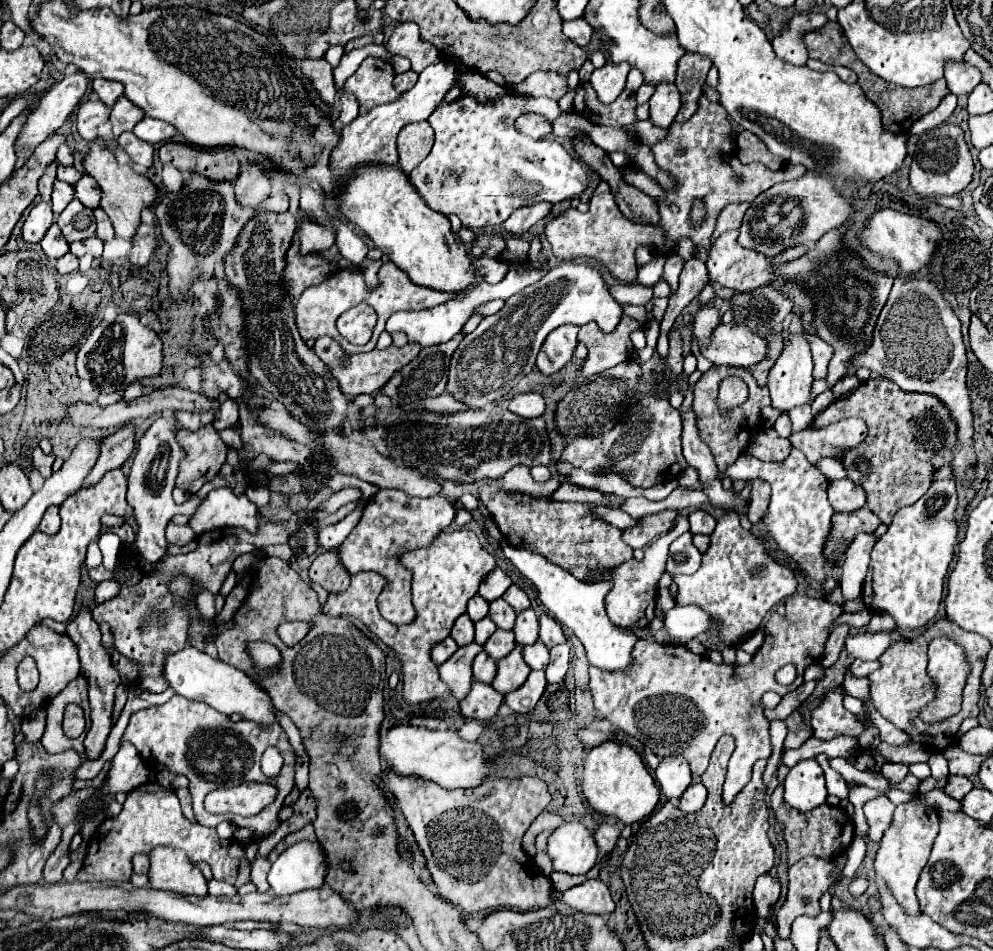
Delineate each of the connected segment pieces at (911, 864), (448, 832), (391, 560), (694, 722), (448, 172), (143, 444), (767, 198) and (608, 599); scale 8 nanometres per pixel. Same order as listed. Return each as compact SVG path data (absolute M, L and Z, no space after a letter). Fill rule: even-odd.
M905 802L895 808L893 824L881 840L881 846L879 846L879 852L875 858L875 872L877 872L877 876L881 876L885 880L887 888L891 890L895 900L903 906L907 916L921 914L919 900L915 896L915 884L921 874L921 868L929 860L937 830L939 830L939 812L937 810L923 806L923 804L915 804L915 802Z
M383 772L381 778L395 794L443 900L463 912L499 906L511 910L549 906L553 886L521 848L525 830L551 800L545 782L527 776L517 780L487 778L475 788L447 790L415 778L397 778L391 772Z
M379 490L363 510L361 522L337 548L337 556L349 574L361 570L375 570L383 574L387 584L378 596L377 605L385 620L393 624L409 624L415 618L411 608L411 572L407 572L397 558L413 548L427 546L441 530L455 518L455 506L443 496L411 498L403 490Z
M791 596L787 598L787 612L785 616L773 614L765 626L765 642L759 648L759 652L753 656L753 660L747 666L737 664L713 664L705 656L697 656L689 652L685 646L677 644L659 644L659 642L643 642L639 640L635 644L635 668L629 668L627 672L599 672L599 668L591 668L591 694L595 700L595 708L601 712L605 720L609 720L615 730L623 732L625 736L637 738L645 750L653 750L659 758L685 758L689 762L691 774L701 776L705 772L705 766L709 762L709 756L713 752L713 746L723 734L731 734L735 738L735 752L729 760L726 779L723 785L722 798L725 804L730 804L735 794L749 782L751 778L751 766L759 758L769 758L771 744L769 744L769 720L763 716L761 696L769 690L777 692L779 696L785 696L803 682L803 670L817 662L823 644L829 636L831 622L843 612L841 606L825 602L821 598L809 598L809 596ZM785 664L793 664L797 668L797 678L793 684L783 686L775 680L775 672L783 668Z
M465 96L435 108L429 124L435 130L435 144L429 156L409 174L411 184L431 210L445 216L459 216L465 228L479 230L499 226L515 210L535 202L557 204L587 188L587 172L559 142L529 140L513 128L517 116L544 114L554 121L563 113L557 101L547 97L513 96L499 102L479 104Z
M173 412L159 416L151 424L151 428L143 434L143 438L139 440L139 450L135 454L135 460L133 460L133 466L129 472L127 502L135 508L133 516L139 524L139 530L135 536L135 546L141 554L141 558L147 562L157 562L163 558L165 548L167 548L165 526L167 526L169 518L177 514L192 516L202 502L201 498L194 496L190 499L188 507L179 507L171 498L171 492L175 488L177 468L185 460L185 450L179 446L177 438L175 438L177 430L179 430L179 424L177 424L177 418ZM165 450L169 450L167 456L163 456Z
M805 174L789 182L779 182L769 190L761 192L751 202L751 206L747 208L741 220L737 242L743 248L749 248L767 258L773 258L783 250L789 250L801 244L809 246L817 242L829 230L839 228L847 220L849 212L851 212L849 202L839 196L829 176Z
M687 516L679 518L679 522L665 534L665 536L657 536L655 540L651 540L651 544L645 548L645 558L643 560L629 560L625 564L619 564L611 570L595 570L589 574L591 582L611 582L611 590L605 596L605 610L611 622L615 622L617 626L625 626L625 628L645 628L649 626L649 622L653 620L653 610L655 610L655 594L657 594L657 582L665 572L665 562L667 562L667 554L669 554L669 544L681 536L683 532L689 530L687 524Z

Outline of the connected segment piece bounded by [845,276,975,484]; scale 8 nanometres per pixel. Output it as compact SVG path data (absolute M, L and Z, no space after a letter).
M901 276L893 282L889 300L877 318L871 344L859 356L847 362L845 376L855 376L859 366L865 366L879 376L893 380L907 392L935 394L939 400L943 400L943 404L947 404L951 416L957 422L959 438L959 448L955 450L951 468L955 472L955 478L963 478L967 484L973 478L975 466L975 454L971 448L973 416L965 386L967 356L961 338L961 322L933 282L915 280L913 276Z

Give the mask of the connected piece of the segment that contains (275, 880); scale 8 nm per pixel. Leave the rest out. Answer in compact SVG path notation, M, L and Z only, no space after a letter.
M297 842L287 848L271 866L267 882L275 896L291 896L299 890L325 884L327 860L317 842Z

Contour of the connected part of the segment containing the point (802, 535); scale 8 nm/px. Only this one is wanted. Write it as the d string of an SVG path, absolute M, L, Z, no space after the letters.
M793 448L789 458L783 462L761 462L751 454L741 454L737 462L729 466L723 474L731 480L735 480L735 476L743 480L761 478L771 484L771 502L761 520L767 528L767 534L777 542L779 550L799 566L801 572L805 572L815 582L825 582L827 560L823 548L831 532L833 516L833 508L827 500L829 480L803 456L803 452Z

